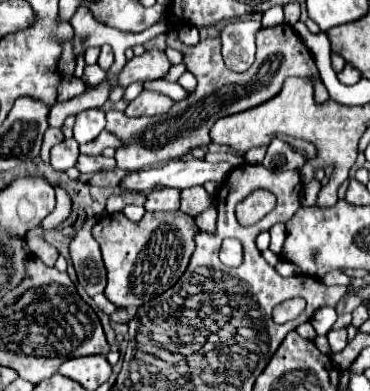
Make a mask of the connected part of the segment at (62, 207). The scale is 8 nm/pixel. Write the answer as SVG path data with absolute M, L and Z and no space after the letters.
M56 188L56 208L42 222L42 226L44 228L56 228L68 214L70 214L70 198L68 198L68 194L62 188Z

